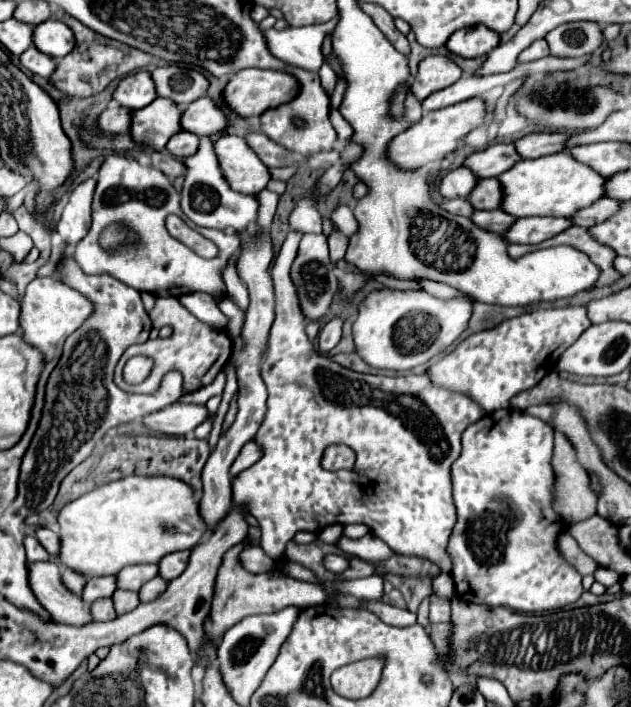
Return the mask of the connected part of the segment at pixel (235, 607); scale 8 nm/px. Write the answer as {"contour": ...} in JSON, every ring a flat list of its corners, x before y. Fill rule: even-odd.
{"contour":[[236,545,234,549,230,549,224,559,222,565,218,569,218,577,216,577,216,585,214,585,214,599,212,599,212,609,208,619,204,621,204,635,208,641,216,641,222,639,222,635,236,625,238,621,242,621,248,615,258,615,258,613,272,613,272,611,280,611,282,607,288,605,298,605,300,609,306,607,314,607,314,605,326,605,334,599,334,595,320,583,308,583,308,581,298,581,292,579,280,571,270,571,270,573,260,573,260,575,252,575,246,569,242,569,240,561,238,561,238,553,240,553,242,545]]}

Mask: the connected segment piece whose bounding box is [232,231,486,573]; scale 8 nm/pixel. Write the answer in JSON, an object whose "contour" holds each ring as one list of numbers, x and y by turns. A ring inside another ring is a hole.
{"contour":[[288,233,270,271,276,293,276,319,270,329,266,357,260,363,260,377,268,391,268,411,252,439,258,443,262,457,232,479,232,501,258,519,262,529,260,545,274,561,282,557,284,545,296,531,318,533,318,527,334,523,364,523,376,537,388,543,392,551,426,557,446,573,446,543,456,523,450,468,460,455,462,431,486,413,472,403,472,399,432,385,426,375,364,375,314,351,304,333,306,319,300,315,296,291,292,291,292,281,288,281,288,267,296,257,300,239,300,233],[330,445,350,447,356,453,356,469,326,471,322,457]]}

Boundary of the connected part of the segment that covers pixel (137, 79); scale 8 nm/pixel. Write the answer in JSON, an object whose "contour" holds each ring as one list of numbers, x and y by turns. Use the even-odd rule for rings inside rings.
{"contour":[[138,71,134,75,124,77,118,83,112,97,122,107,128,107,128,109,142,109,142,107,150,105,156,99,156,89,154,89,154,83,150,79,150,73]]}

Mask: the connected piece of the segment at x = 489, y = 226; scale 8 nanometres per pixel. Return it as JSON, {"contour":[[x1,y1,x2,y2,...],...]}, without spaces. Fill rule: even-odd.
{"contour":[[502,209,496,211,474,211,472,213,472,223,476,223,480,229,486,229,490,233,502,233,508,229,508,225,512,225,514,217,506,215]]}

